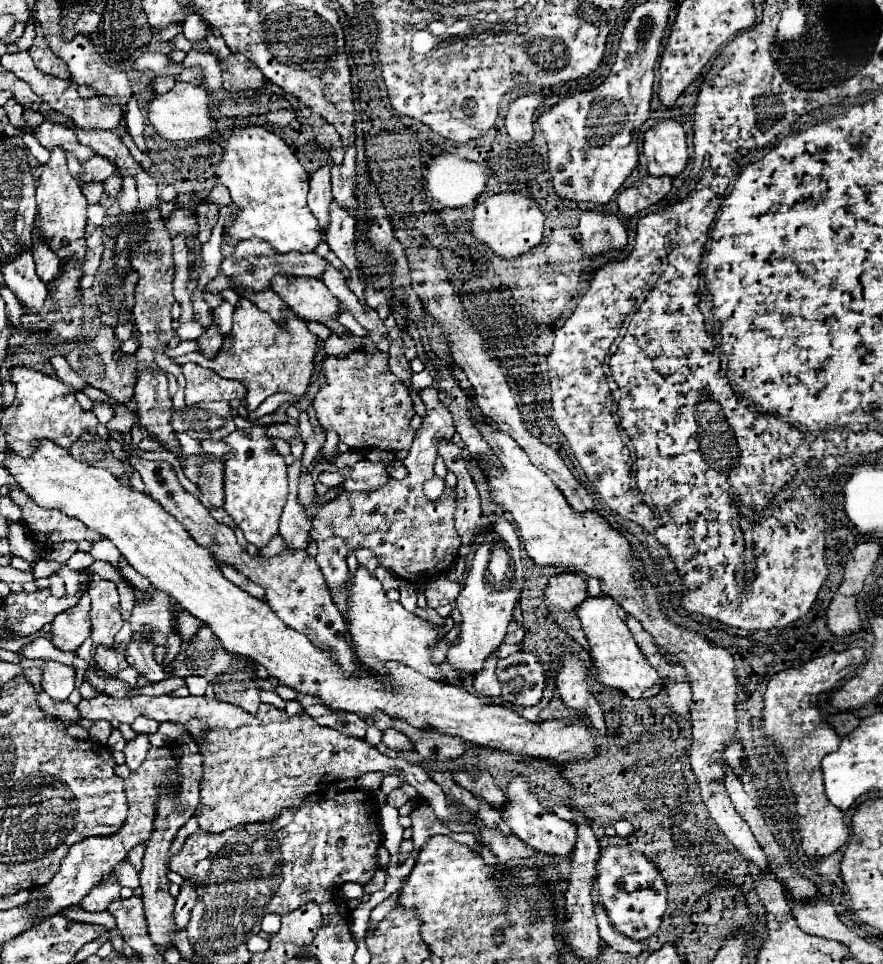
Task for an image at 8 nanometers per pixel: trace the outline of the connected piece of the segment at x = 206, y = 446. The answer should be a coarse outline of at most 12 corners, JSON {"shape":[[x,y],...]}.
{"shape":[[200,441],[202,451],[214,457],[228,453],[224,441]]}

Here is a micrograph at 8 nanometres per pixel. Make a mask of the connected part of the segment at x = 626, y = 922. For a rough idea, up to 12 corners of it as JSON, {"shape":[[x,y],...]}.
{"shape":[[626,847],[596,861],[616,931],[644,941],[666,911],[660,871]]}

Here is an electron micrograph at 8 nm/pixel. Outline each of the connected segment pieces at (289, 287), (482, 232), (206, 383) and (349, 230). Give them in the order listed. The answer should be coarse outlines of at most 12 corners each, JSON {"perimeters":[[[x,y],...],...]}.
{"perimeters":[[[276,275],[272,291],[334,335],[340,301],[320,279]],[[518,191],[478,201],[472,233],[502,257],[542,241],[546,217]],[[196,363],[182,365],[186,405],[242,401],[240,381]],[[332,201],[326,243],[350,271],[354,213]]]}

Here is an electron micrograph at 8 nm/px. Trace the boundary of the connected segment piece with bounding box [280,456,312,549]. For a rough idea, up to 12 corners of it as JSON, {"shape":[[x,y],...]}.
{"shape":[[302,456],[288,466],[289,493],[280,520],[288,547],[306,549],[310,525],[298,502]]}

